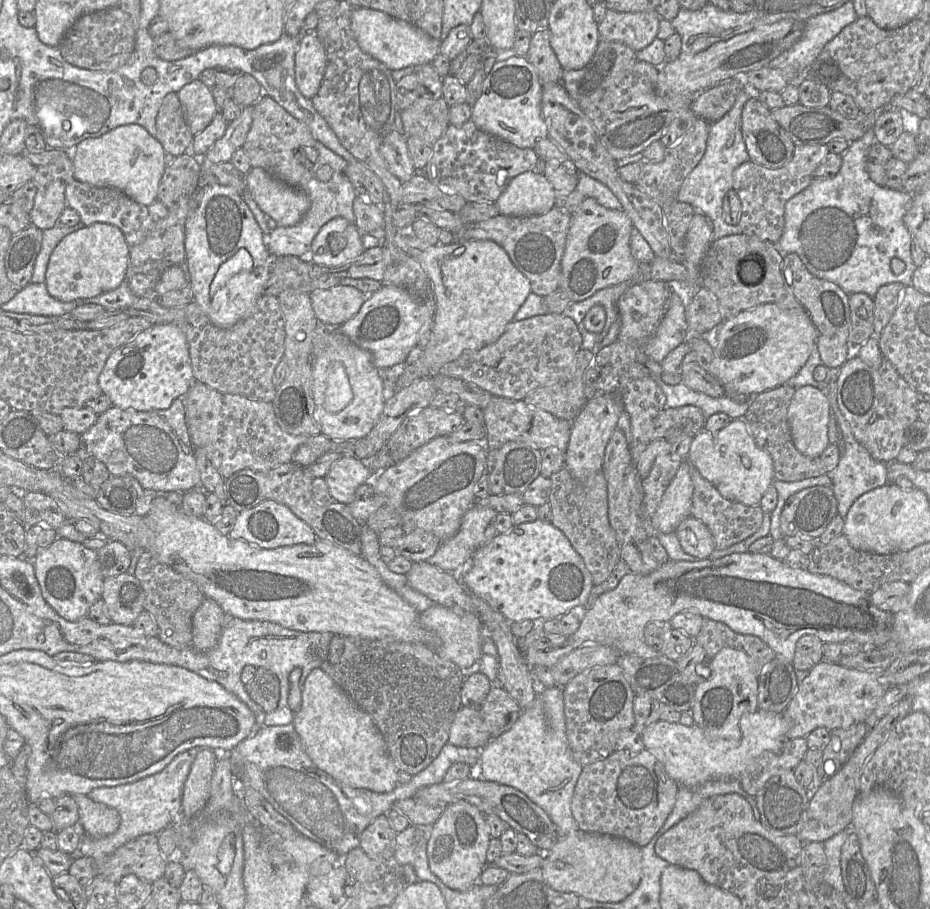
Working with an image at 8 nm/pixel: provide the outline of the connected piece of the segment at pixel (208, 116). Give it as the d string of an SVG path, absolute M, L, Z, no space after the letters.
M200 80L186 84L177 95L184 119L193 135L202 132L219 111L211 89Z

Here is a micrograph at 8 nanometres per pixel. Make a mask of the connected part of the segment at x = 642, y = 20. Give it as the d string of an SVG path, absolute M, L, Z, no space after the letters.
M608 9L605 18L598 25L600 40L617 41L633 49L635 52L643 50L657 37L661 17L654 9L643 12L618 12Z

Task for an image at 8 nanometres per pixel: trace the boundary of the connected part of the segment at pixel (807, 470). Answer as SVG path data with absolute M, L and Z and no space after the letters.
M781 385L754 397L743 420L758 448L769 453L773 461L774 480L795 482L817 477L826 473L820 457L808 457L801 454L793 444L787 419L788 408L796 389Z

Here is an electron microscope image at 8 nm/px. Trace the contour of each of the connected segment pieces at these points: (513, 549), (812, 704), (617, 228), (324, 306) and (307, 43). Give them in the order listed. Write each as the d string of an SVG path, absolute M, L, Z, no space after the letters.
M539 519L513 525L508 532L498 534L478 547L472 554L470 563L461 570L461 582L511 623L532 620L535 625L547 619L559 618L574 608L583 608L594 586L583 559L564 533L551 522Z
M827 661L814 664L808 676L798 684L796 694L783 712L789 722L786 739L805 738L818 727L829 731L847 729L865 720L888 690L886 675L882 674L850 669Z
M585 198L571 217L559 290L565 291L572 302L578 302L603 288L638 278L639 263L630 249L632 229L633 224L624 210L608 209L593 198Z
M336 285L310 292L315 317L327 326L339 326L357 314L365 294L355 287Z
M315 31L304 33L295 55L295 81L308 99L318 92L326 70L326 53Z

